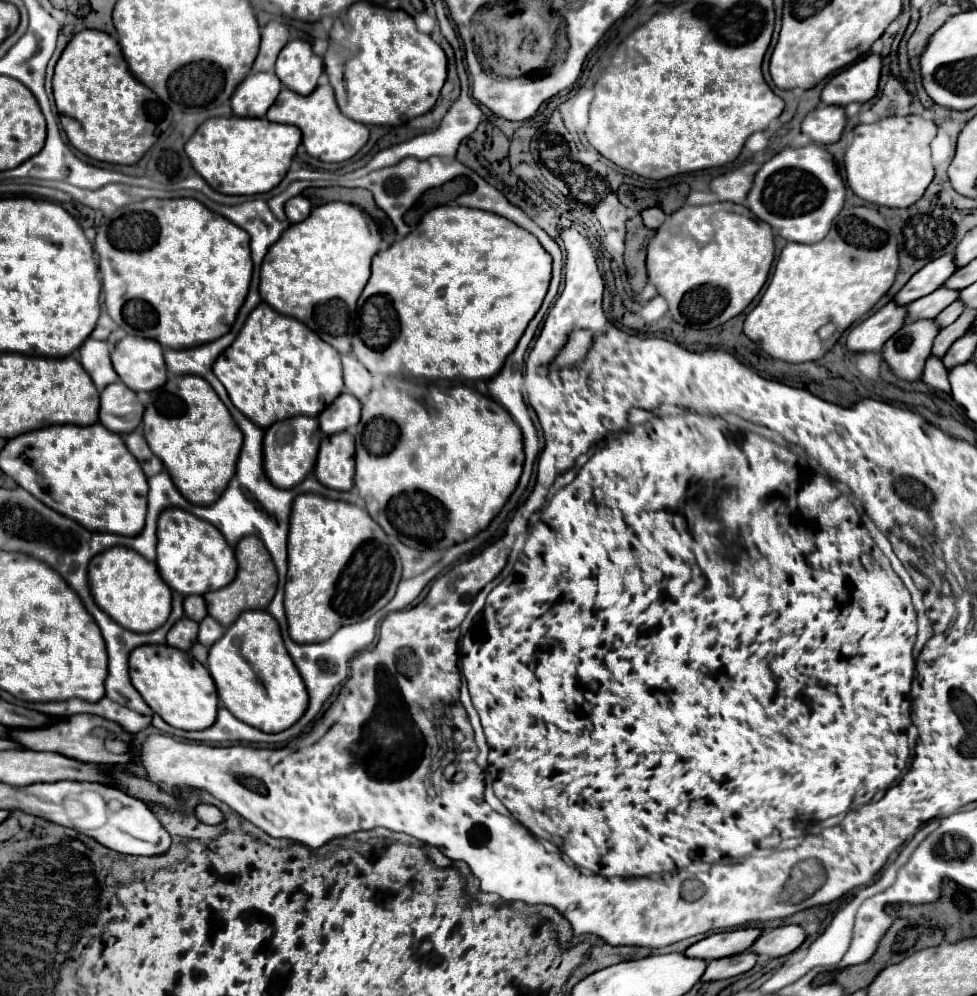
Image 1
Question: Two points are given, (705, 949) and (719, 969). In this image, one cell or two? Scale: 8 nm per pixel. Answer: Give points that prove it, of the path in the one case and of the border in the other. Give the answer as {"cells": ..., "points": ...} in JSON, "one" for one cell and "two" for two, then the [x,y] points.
{"cells":"two","points":[[707,962],[716,959],[721,959],[724,957],[736,956],[738,953],[743,953],[745,950],[750,949]]}

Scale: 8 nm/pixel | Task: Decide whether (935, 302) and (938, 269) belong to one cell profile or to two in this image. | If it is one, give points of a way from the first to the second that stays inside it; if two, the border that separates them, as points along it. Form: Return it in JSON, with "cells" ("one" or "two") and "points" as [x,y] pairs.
{"cells":"two","points":[[908,306],[912,304],[912,301],[916,301],[920,297],[925,297],[943,288]]}

